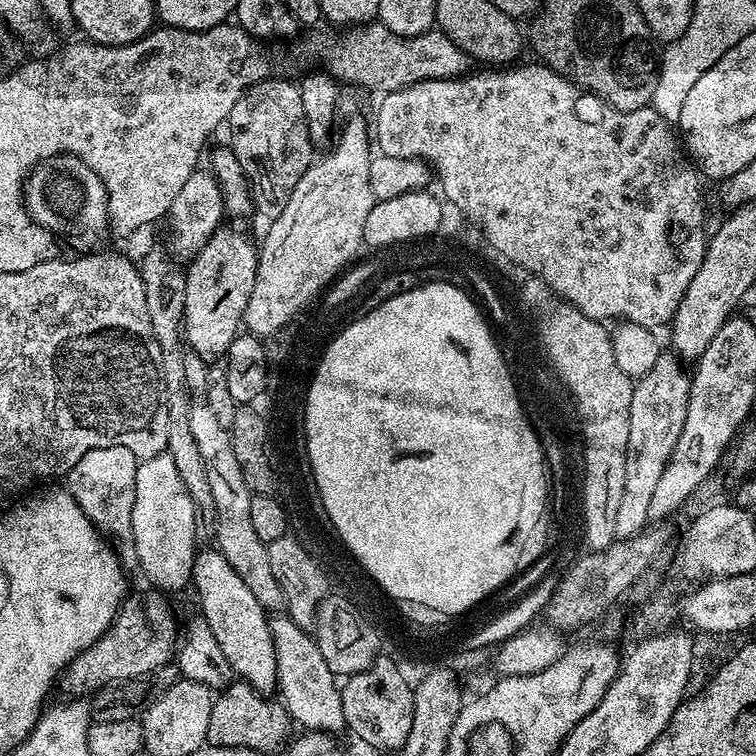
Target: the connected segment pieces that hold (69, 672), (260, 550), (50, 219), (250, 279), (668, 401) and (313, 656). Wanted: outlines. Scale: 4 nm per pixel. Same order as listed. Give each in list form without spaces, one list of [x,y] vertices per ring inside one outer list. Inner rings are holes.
[[[163,591],[136,592],[125,595],[114,622],[82,654],[68,663],[62,673],[62,685],[72,698],[88,698],[99,688],[119,680],[133,680],[173,663],[178,651],[176,616]]]
[[[206,402],[193,403],[190,410],[190,434],[194,434],[194,442],[202,454],[202,462],[206,466],[206,479],[210,482],[210,495],[214,498],[216,518],[215,547],[234,566],[234,571],[265,610],[284,608],[282,586],[278,586],[278,578],[274,578],[274,569],[270,566],[268,545],[258,538],[254,530],[254,521],[250,519],[250,502],[254,493],[246,486],[246,478],[242,474],[242,466],[238,466],[238,458],[234,458],[234,446],[229,429],[223,428],[214,411]]]
[[[51,156],[36,165],[24,182],[24,204],[28,207],[28,217],[35,224],[43,226],[63,243],[65,240],[80,254],[95,249],[95,244],[110,228],[106,186],[77,156]]]
[[[222,226],[198,250],[198,254],[191,257],[186,268],[186,310],[184,311],[184,336],[191,351],[197,352],[204,361],[216,362],[227,357],[230,342],[238,335],[242,328],[246,302],[250,302],[250,290],[254,290],[256,277],[256,262],[258,248],[244,232],[236,228]]]
[[[664,350],[661,351],[658,362],[654,362],[654,366],[633,383],[630,438],[626,442],[626,486],[622,490],[622,506],[618,506],[618,518],[614,525],[617,540],[628,540],[631,536],[641,535],[649,527],[650,502],[654,498],[658,478],[662,478],[662,470],[666,470],[666,462],[670,462],[670,454],[674,454],[674,446],[678,443],[678,434],[682,434],[682,426],[686,423],[692,377],[687,371],[684,373],[683,367],[685,365],[675,352]]]
[[[287,614],[269,615],[268,625],[276,655],[278,696],[287,708],[289,717],[295,723],[297,720],[304,730],[343,733],[346,725],[342,714],[341,685],[330,666],[326,666],[326,658],[322,658],[322,650],[318,650],[313,633],[300,628]]]

